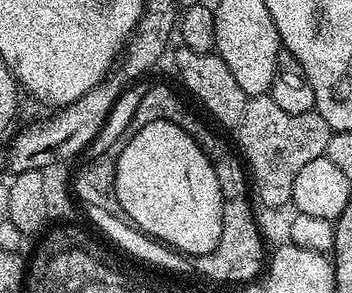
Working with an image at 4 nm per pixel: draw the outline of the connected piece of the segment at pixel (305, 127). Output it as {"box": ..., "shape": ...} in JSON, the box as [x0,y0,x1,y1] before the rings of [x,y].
{"box":[238,95,334,208],"shape":[[[271,95],[248,98],[238,132],[239,152],[250,174],[250,193],[263,208],[282,208],[291,202],[298,171],[314,163],[314,159],[325,156],[328,140],[334,134],[319,113],[290,115],[274,103]]]}

